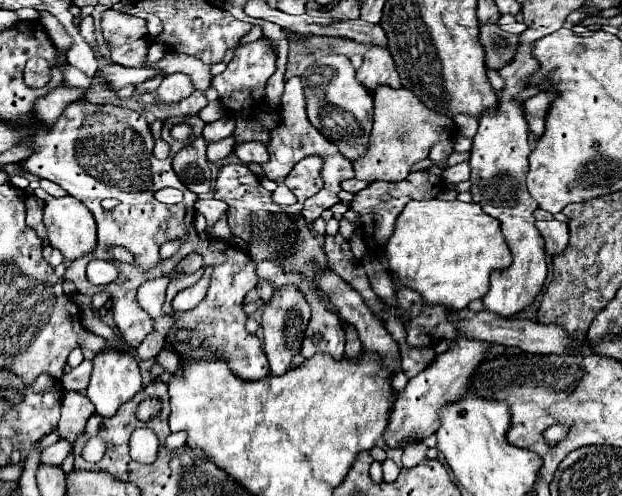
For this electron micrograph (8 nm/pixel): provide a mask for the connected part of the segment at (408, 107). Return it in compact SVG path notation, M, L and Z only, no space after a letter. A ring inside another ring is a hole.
M382 86L374 90L374 128L370 134L368 150L364 156L354 160L356 178L366 182L404 180L416 162L428 158L428 152L436 142L450 140L454 138L454 134L456 134L454 120L428 110L414 96L414 92L406 88L394 90L394 88Z

